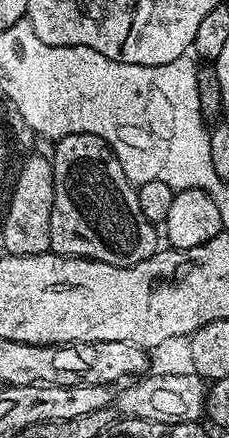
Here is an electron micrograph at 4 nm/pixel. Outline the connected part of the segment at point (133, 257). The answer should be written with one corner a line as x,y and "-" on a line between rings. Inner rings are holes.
75,133
58,139
54,147
57,148
51,151
51,162
53,164
53,180
55,181
55,197
51,205
51,245
49,251
54,255
70,255
76,259
103,261
107,265
115,265
116,267
134,267
139,261
147,261
147,257
151,257
159,249
159,231
154,223
147,221
147,217
143,217
143,209
139,209
137,187
127,181
113,150
99,136
87,133

